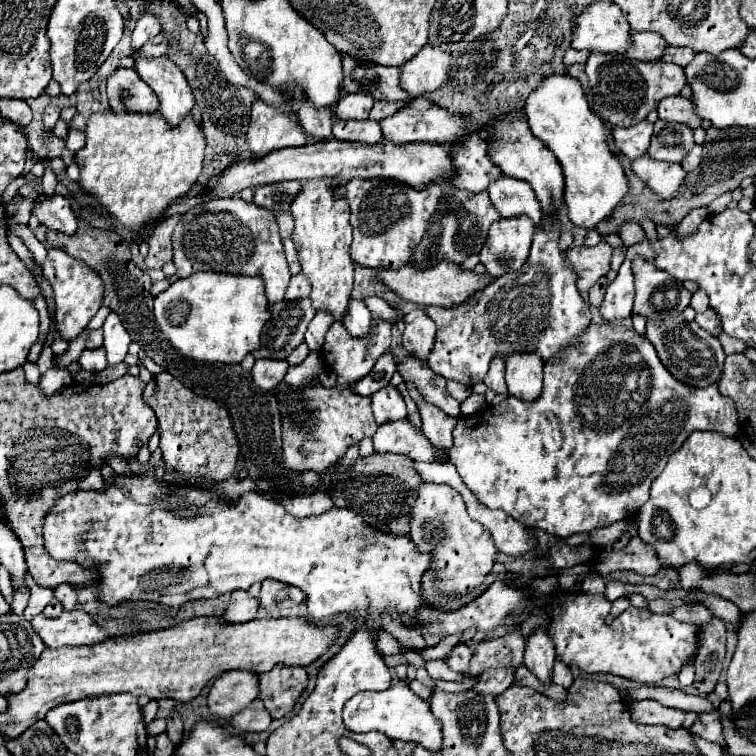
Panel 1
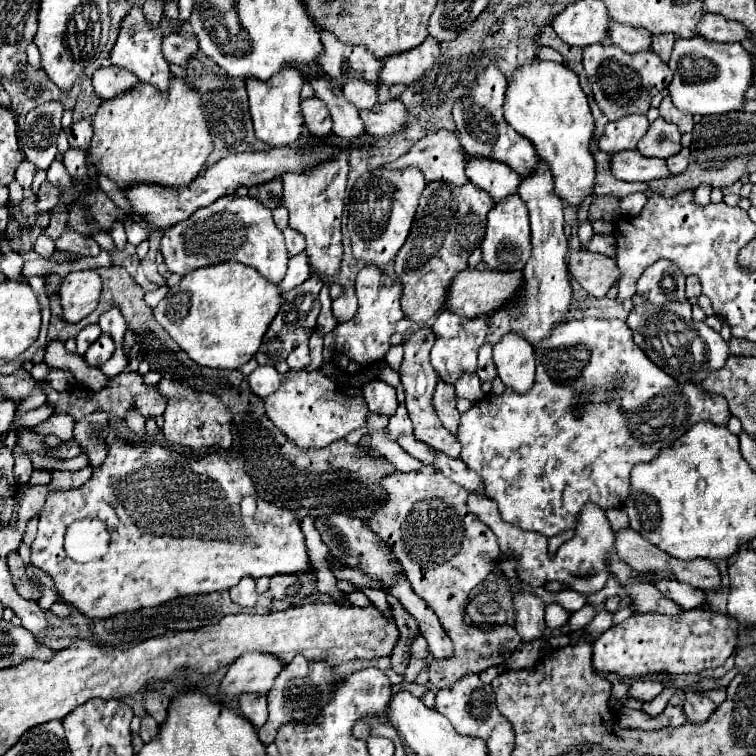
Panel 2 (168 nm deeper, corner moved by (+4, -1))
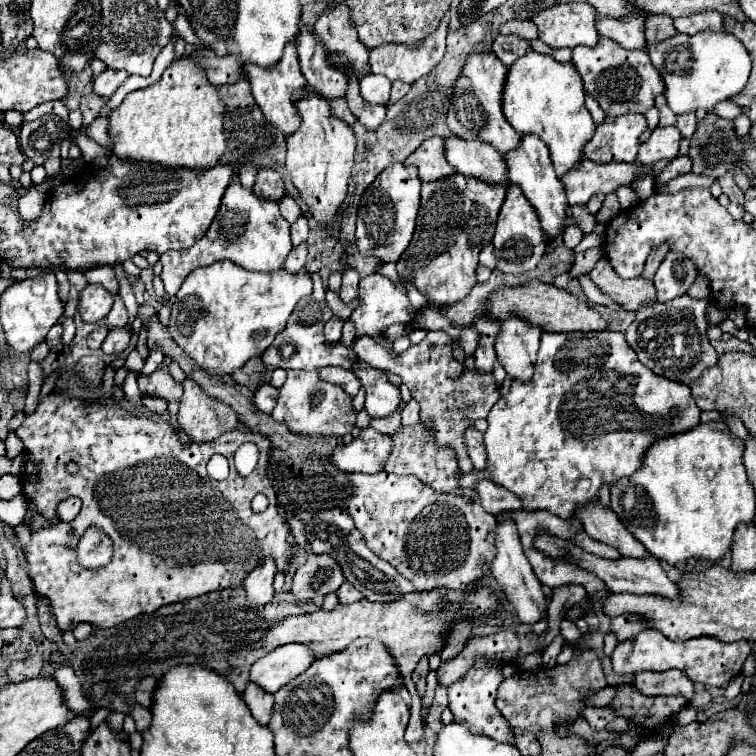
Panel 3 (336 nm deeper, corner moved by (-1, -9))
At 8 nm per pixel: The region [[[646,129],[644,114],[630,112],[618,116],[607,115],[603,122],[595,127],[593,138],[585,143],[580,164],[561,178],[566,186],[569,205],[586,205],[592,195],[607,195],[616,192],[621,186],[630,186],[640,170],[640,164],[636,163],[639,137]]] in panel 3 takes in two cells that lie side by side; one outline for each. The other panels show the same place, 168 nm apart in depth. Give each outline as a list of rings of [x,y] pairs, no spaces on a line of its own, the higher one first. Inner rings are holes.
[[[644,114],[607,115],[584,145],[583,157],[595,163],[634,163],[641,134],[647,129]]]
[[[582,158],[574,170],[561,178],[566,186],[569,205],[586,205],[592,195],[616,192],[621,186],[630,186],[637,178],[640,164],[601,164]]]

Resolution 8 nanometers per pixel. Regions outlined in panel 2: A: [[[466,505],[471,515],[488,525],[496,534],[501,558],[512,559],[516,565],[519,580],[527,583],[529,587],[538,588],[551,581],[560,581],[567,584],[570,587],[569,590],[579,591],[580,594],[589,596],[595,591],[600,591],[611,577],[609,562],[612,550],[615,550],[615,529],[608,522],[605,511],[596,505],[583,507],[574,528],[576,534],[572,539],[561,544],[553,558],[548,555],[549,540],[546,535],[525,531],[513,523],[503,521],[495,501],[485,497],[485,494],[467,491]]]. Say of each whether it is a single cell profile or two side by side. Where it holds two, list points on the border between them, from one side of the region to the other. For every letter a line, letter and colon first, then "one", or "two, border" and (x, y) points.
A: one

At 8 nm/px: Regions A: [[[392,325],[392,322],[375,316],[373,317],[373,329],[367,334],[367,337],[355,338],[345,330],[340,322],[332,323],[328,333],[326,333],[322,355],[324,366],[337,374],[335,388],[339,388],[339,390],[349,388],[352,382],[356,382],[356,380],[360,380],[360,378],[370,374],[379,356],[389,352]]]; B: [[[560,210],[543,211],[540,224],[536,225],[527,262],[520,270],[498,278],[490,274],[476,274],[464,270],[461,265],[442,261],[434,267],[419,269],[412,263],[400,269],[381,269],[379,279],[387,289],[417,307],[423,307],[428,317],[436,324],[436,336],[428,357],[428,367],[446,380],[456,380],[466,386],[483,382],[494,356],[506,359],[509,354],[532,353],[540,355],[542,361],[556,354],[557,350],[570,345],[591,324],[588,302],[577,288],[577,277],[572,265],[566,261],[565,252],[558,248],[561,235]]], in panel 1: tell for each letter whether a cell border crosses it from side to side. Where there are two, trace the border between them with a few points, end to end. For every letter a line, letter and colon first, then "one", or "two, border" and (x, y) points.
A: one
B: two, border (495, 278), (463, 304), (450, 307), (430, 305), (424, 308)

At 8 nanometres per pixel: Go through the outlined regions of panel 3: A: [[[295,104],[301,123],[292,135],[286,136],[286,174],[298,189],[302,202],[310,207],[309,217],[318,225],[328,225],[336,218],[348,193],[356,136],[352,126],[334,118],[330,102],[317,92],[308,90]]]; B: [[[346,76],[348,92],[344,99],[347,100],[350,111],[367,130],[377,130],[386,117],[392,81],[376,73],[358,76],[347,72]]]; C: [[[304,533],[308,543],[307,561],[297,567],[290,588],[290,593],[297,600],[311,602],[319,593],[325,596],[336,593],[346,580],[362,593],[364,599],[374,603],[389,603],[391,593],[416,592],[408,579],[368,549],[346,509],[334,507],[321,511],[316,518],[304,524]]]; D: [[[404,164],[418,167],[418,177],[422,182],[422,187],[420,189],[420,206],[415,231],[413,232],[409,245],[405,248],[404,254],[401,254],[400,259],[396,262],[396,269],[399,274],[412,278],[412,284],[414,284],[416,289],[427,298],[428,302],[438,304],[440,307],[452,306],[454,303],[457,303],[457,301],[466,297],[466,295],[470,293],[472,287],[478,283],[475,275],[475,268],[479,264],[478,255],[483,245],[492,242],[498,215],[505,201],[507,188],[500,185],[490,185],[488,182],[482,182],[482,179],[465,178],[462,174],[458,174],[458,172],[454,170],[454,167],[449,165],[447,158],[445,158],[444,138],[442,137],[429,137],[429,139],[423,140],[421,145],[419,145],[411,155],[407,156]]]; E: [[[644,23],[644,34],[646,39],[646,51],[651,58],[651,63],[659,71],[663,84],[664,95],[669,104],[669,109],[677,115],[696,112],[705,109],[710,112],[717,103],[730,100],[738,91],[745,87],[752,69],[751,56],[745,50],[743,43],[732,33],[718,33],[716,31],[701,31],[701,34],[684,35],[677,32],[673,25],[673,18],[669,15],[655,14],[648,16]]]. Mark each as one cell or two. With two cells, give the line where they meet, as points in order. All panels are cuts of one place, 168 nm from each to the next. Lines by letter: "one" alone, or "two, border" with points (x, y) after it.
A: one
B: two, border (360, 76), (359, 95), (367, 102), (385, 105)
C: two, border (308, 551), (330, 554), (341, 567), (346, 579)
D: two, border (454, 170), (451, 174), (444, 177), (422, 182)
E: two, border (678, 32), (663, 41), (646, 46)

